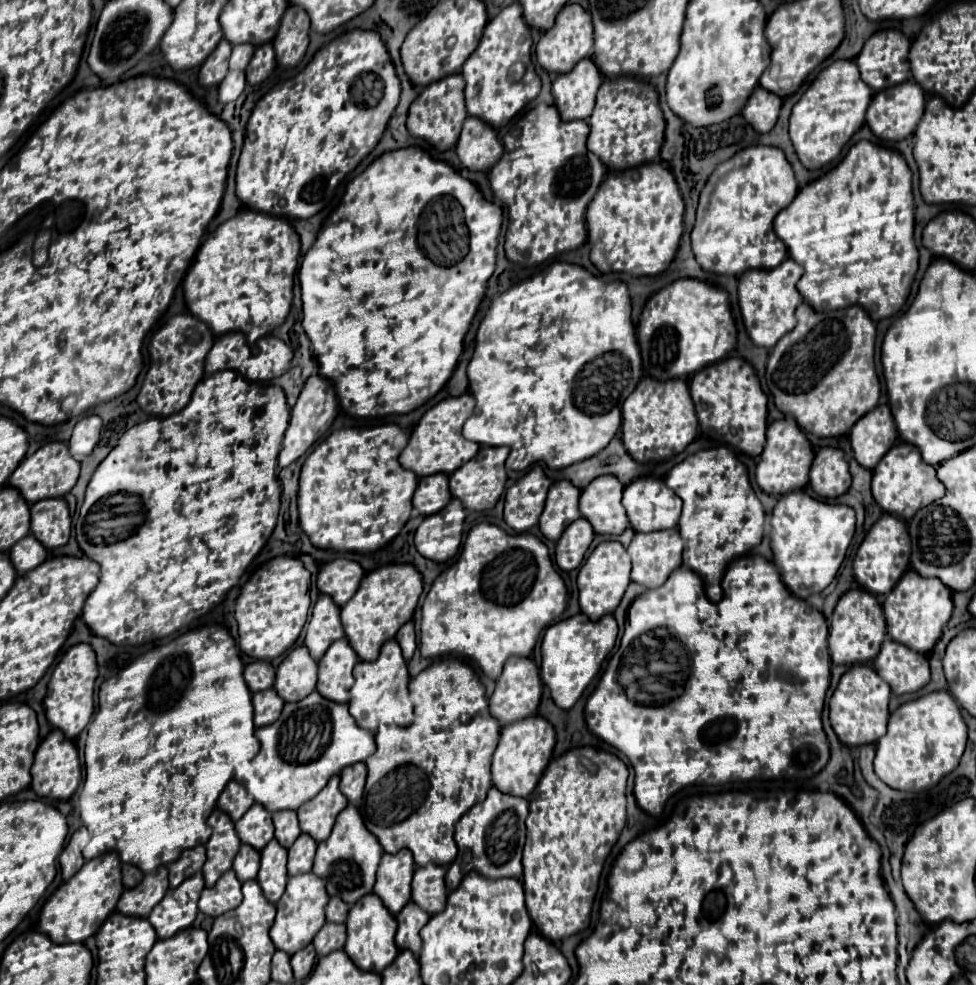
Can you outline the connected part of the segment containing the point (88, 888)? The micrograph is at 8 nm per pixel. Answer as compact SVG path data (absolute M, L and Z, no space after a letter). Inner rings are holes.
M106 852L88 860L68 882L64 882L42 906L40 932L52 942L84 942L98 932L102 922L116 910L116 902L124 892L120 876L120 858L116 852Z

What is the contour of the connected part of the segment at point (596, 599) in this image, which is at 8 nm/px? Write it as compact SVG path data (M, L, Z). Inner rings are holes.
M600 542L594 552L588 556L578 574L578 590L580 590L580 608L590 620L598 620L604 614L612 614L620 604L626 586L630 584L630 556L626 548L616 542Z

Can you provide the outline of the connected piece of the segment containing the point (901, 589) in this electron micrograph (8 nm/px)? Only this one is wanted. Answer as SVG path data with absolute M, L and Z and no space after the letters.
M908 570L898 586L884 600L884 618L888 626L888 634L912 650L926 654L938 642L942 628L952 616L952 590L942 586L938 578L922 578L918 572Z

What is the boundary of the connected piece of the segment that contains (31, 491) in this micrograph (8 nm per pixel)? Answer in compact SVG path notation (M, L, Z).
M48 442L40 450L36 450L32 456L28 456L20 462L20 466L10 476L10 484L16 490L20 490L20 494L30 504L34 504L42 498L58 498L58 496L64 496L66 492L70 492L78 480L78 474L80 474L80 464L72 458L68 444Z

